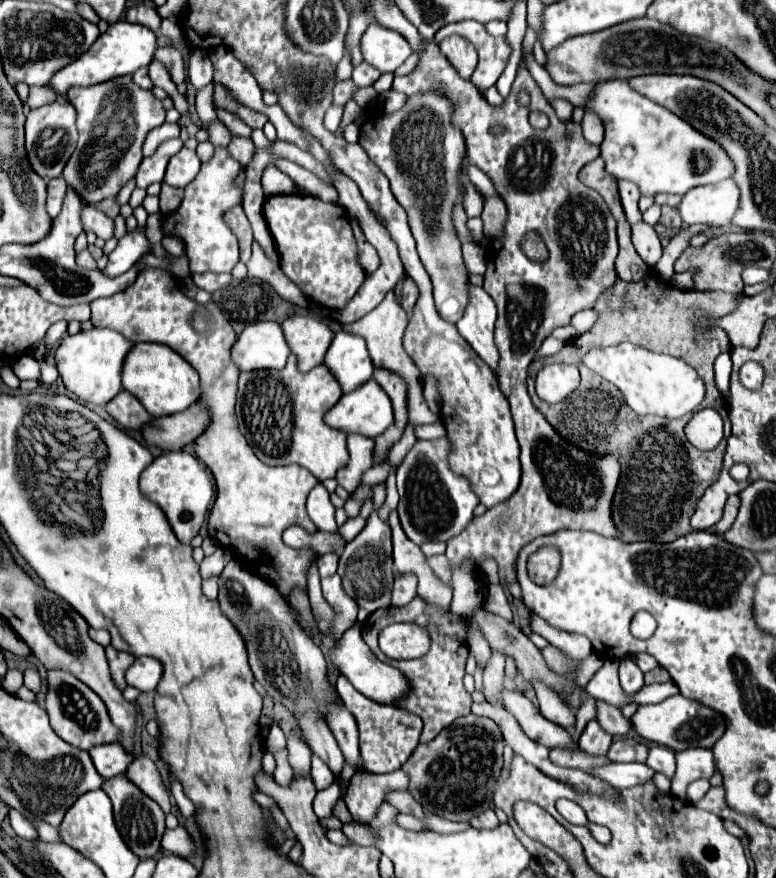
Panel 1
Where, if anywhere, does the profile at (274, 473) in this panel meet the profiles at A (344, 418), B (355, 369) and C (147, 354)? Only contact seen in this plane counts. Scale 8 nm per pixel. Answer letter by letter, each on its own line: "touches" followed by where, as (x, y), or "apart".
A: apart
B: apart
C: touches (181, 356)

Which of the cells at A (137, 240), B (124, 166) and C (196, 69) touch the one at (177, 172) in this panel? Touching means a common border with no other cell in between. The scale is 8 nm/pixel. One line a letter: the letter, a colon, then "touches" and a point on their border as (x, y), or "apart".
A: apart
B: apart
C: apart

